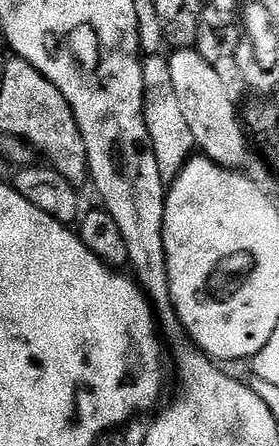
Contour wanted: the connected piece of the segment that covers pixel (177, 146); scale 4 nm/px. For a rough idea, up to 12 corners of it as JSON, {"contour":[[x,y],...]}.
{"contour":[[165,55],[143,59],[146,125],[160,178],[196,145]]}

